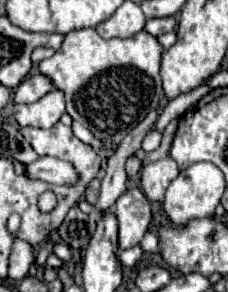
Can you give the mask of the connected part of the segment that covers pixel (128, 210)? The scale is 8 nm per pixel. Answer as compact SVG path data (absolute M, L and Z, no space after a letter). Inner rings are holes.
M138 188L126 190L114 206L114 214L118 220L118 242L120 248L132 248L136 246L142 236L146 234L150 220L152 220L152 210L150 202L146 200L144 192Z

